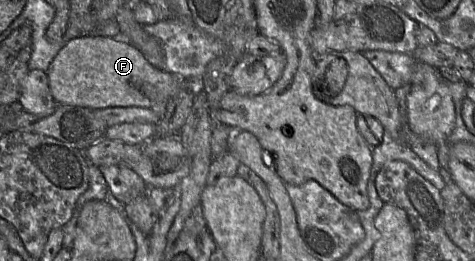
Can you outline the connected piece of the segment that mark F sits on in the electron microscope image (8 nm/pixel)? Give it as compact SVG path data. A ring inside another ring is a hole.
M100 35L68 39L51 62L48 70L51 93L58 105L74 105L100 110L111 107L143 107L161 110L182 88L191 86L196 95L203 91L201 79L187 79L152 66L132 44Z

